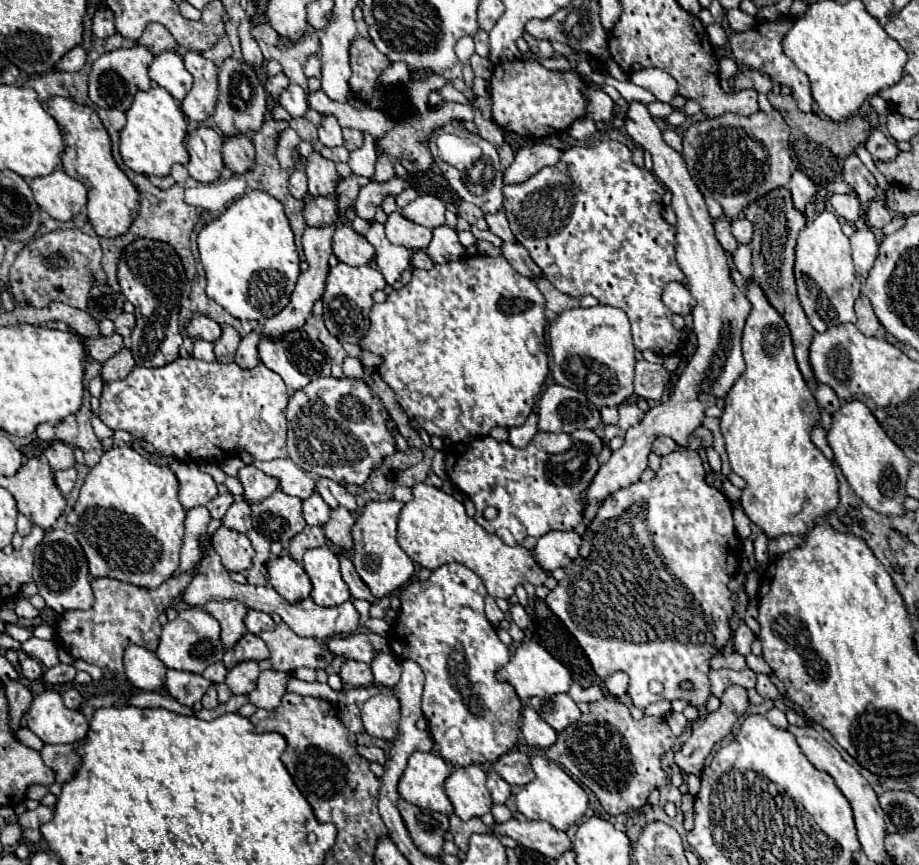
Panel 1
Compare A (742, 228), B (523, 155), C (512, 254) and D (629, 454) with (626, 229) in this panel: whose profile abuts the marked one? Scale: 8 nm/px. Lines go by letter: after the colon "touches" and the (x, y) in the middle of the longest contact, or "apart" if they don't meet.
A: apart
B: touches (537, 171)
C: touches (529, 255)
D: touches (675, 255)

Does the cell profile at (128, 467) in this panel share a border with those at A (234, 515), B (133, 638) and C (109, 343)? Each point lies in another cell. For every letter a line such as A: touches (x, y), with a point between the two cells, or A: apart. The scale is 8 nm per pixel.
A: apart
B: touches (131, 583)
C: apart

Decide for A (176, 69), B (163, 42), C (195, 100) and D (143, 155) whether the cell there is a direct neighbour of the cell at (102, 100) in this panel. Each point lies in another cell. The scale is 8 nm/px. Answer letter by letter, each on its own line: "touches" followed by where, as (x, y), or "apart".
A: touches (147, 72)
B: touches (146, 47)
C: apart
D: touches (135, 95)

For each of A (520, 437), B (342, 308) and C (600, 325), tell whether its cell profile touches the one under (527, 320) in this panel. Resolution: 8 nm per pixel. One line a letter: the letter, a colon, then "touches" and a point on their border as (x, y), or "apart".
A: touches (523, 423)
B: touches (369, 324)
C: touches (547, 350)

